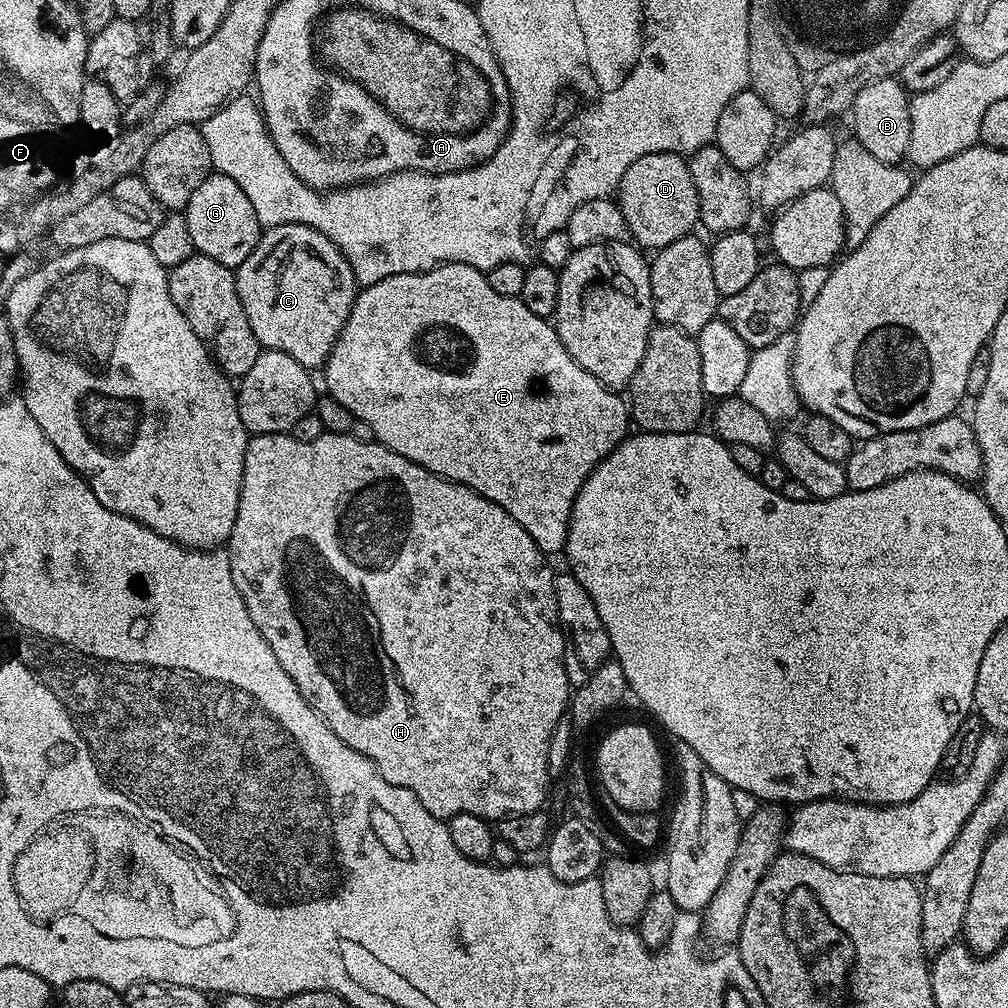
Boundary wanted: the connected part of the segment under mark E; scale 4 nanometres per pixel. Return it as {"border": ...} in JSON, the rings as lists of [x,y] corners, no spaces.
{"border":[[[439,264],[437,268],[431,268],[425,272],[411,272],[410,274],[394,274],[390,278],[382,278],[382,282],[374,282],[367,285],[363,290],[356,293],[356,305],[350,310],[350,314],[346,318],[346,322],[342,326],[342,330],[338,334],[338,338],[334,342],[334,346],[328,355],[328,361],[324,363],[322,369],[324,375],[324,384],[327,395],[334,397],[338,402],[342,402],[342,406],[346,406],[346,410],[350,410],[350,414],[357,420],[362,422],[370,422],[370,426],[374,426],[374,434],[376,440],[389,448],[391,452],[402,454],[402,458],[410,458],[410,462],[420,464],[426,470],[430,470],[434,474],[438,474],[442,478],[452,480],[455,484],[467,484],[469,488],[475,490],[480,496],[485,496],[488,500],[494,501],[498,506],[502,506],[502,510],[506,510],[506,514],[510,514],[510,518],[514,518],[514,522],[518,522],[525,530],[526,534],[530,534],[530,538],[534,538],[536,545],[546,554],[563,553],[564,544],[568,541],[568,520],[572,517],[572,507],[576,501],[578,490],[586,482],[586,478],[598,464],[601,464],[611,452],[620,445],[629,435],[630,429],[630,408],[619,391],[613,390],[605,386],[602,382],[598,382],[598,378],[594,378],[594,374],[590,374],[586,370],[582,370],[582,366],[578,366],[578,362],[574,362],[574,358],[570,358],[570,354],[566,350],[566,346],[562,346],[562,342],[558,338],[555,327],[545,317],[533,314],[531,310],[526,310],[526,306],[518,296],[503,296],[494,291],[494,286],[490,286],[487,275],[474,266],[466,266],[465,264]]]}

